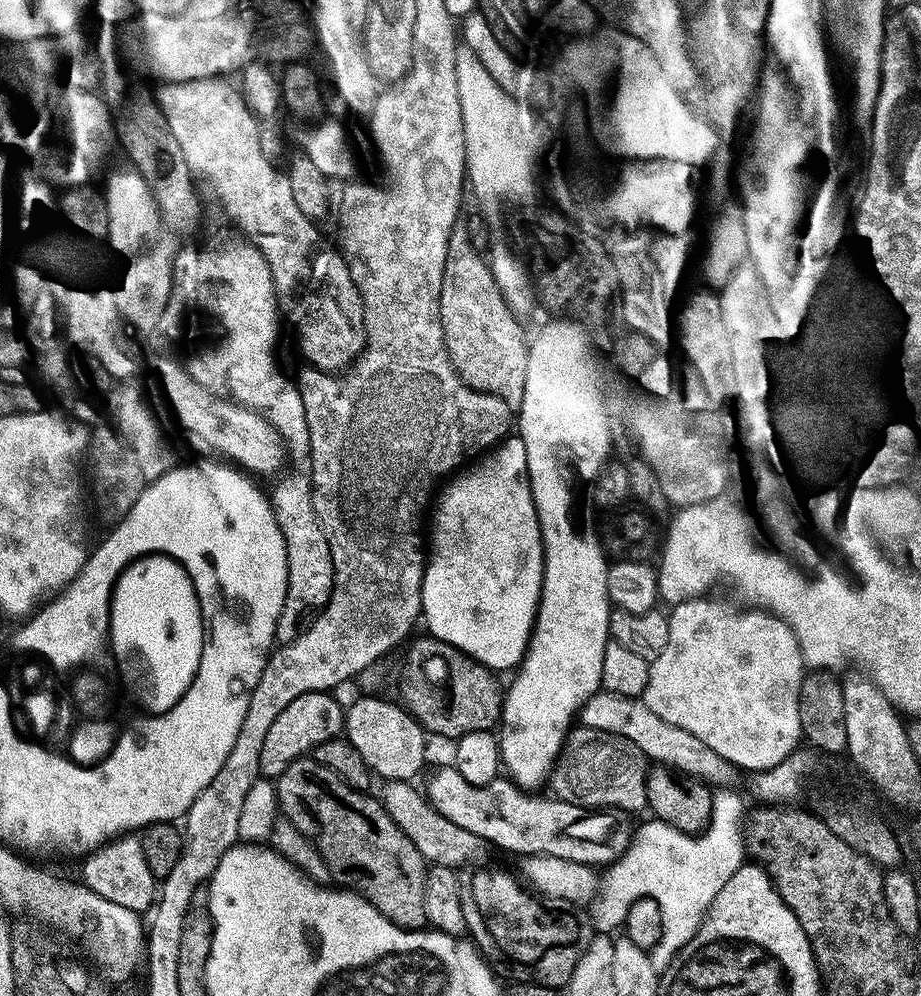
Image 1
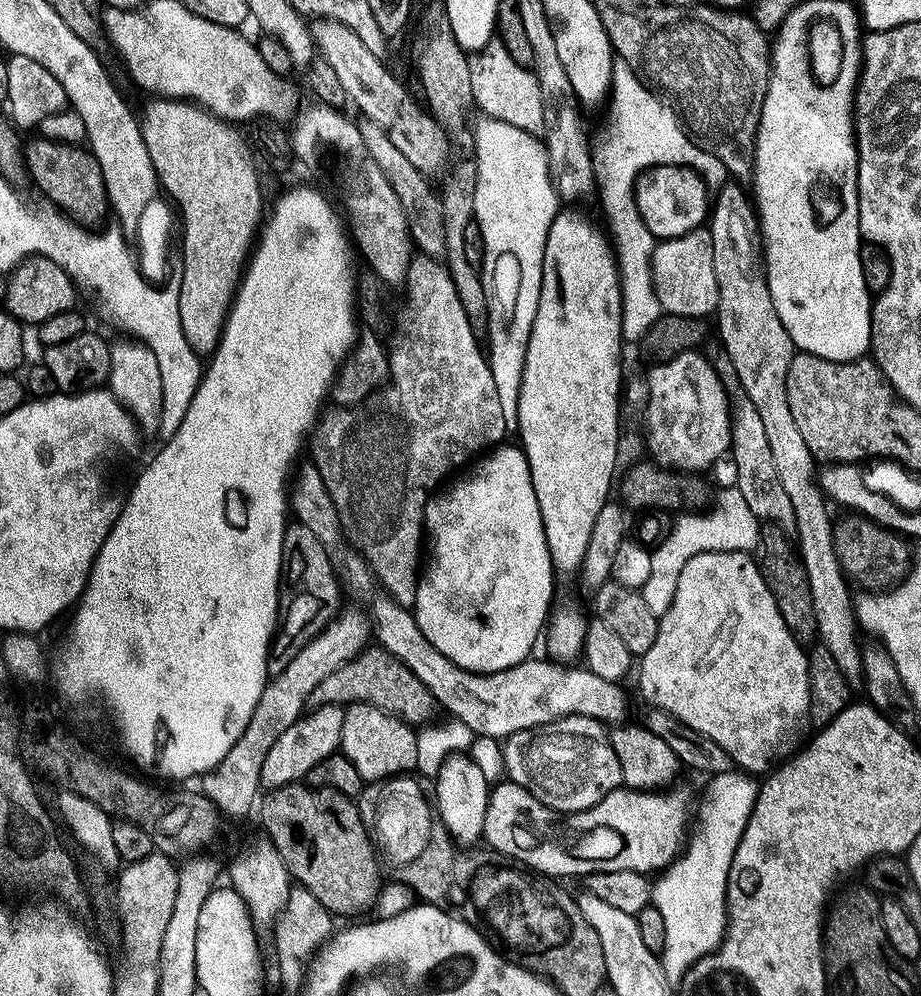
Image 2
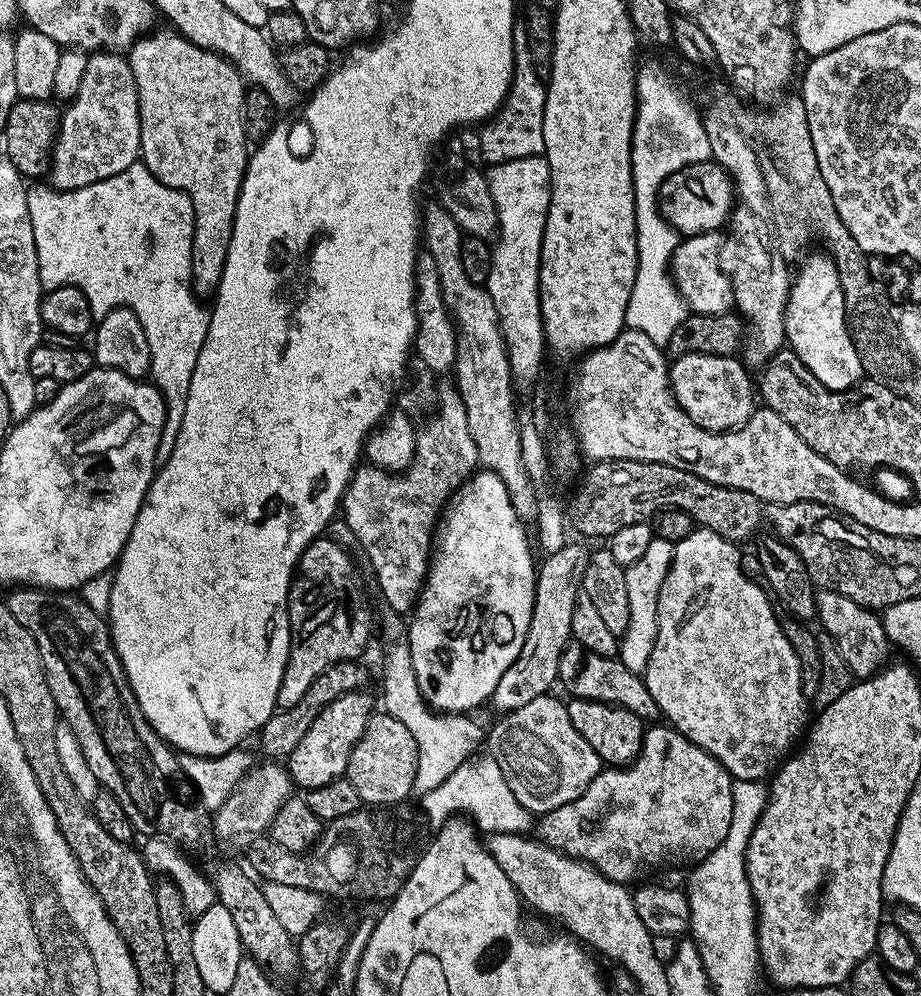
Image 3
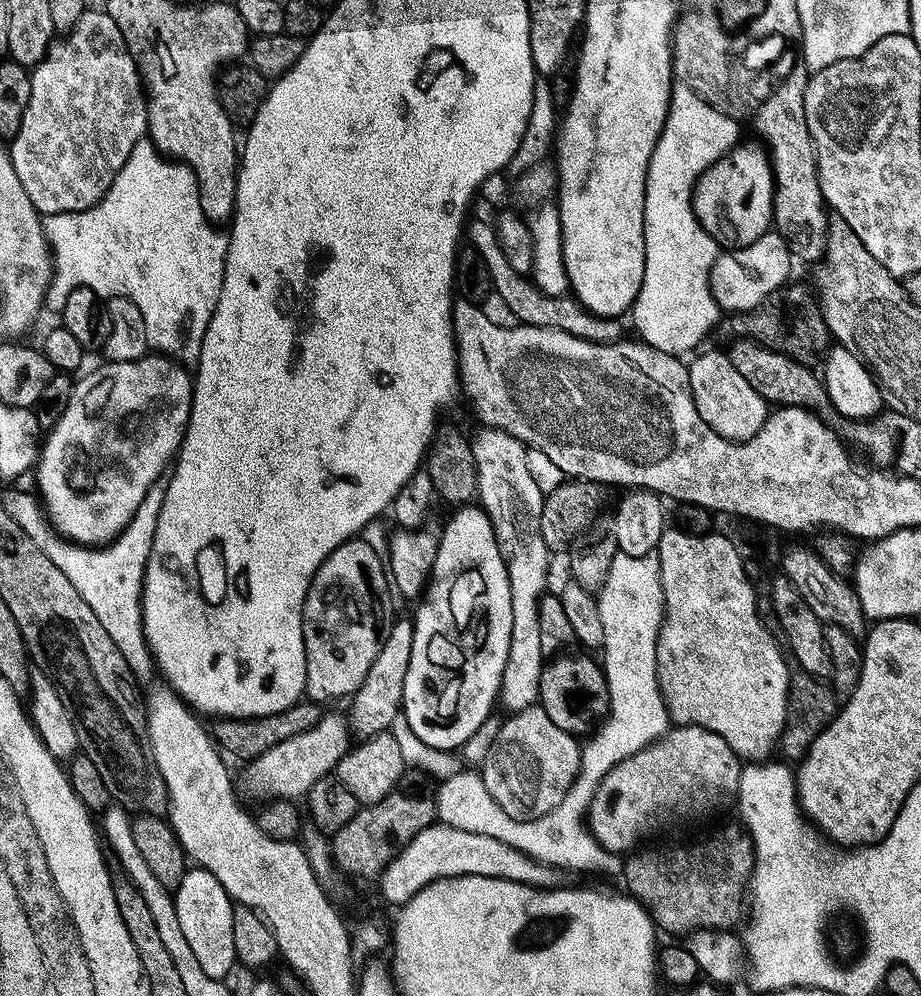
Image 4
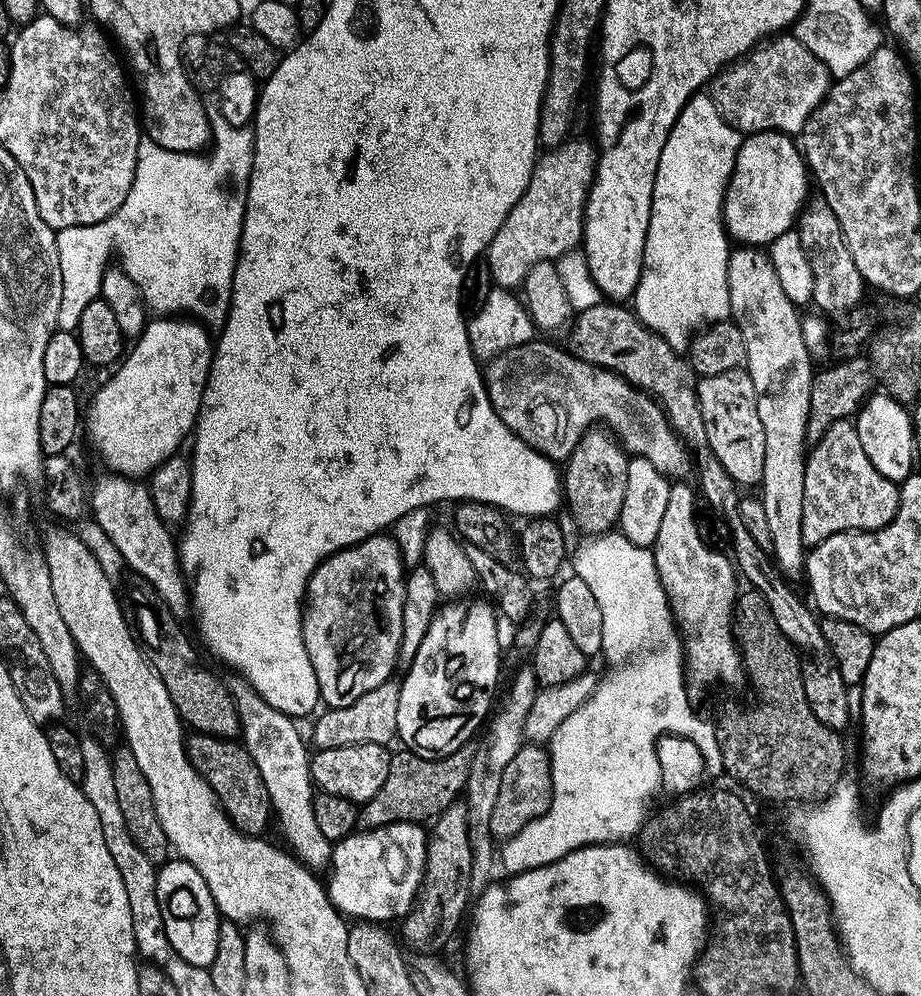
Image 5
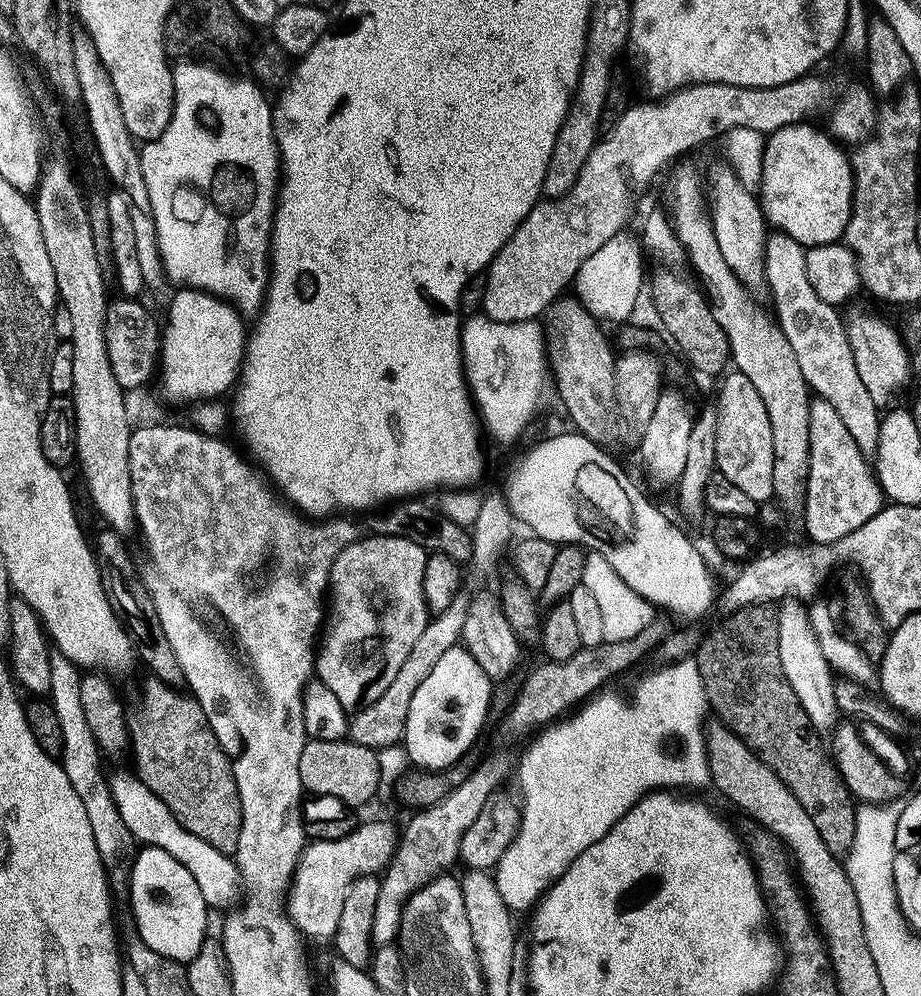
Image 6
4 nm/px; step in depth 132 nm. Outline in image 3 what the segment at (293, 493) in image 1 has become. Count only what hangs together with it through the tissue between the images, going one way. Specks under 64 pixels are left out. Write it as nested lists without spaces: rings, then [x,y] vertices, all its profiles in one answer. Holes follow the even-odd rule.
[[[321,538],[306,546],[306,550],[300,555],[300,560],[296,564],[288,599],[291,615],[300,616],[300,621],[297,619],[294,624],[292,652],[288,655],[288,665],[276,699],[277,709],[289,708],[302,702],[302,698],[306,698],[306,690],[310,690],[314,680],[338,662],[359,661],[368,639],[372,636],[372,612],[364,601],[364,584],[356,573],[356,564],[348,557],[348,552],[342,545],[328,539]]]

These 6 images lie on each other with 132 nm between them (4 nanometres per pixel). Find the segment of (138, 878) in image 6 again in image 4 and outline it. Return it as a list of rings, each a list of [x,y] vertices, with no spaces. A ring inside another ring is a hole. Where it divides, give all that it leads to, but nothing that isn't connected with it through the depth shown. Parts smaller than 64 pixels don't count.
[[[192,866],[187,869],[181,884],[174,891],[178,922],[182,925],[182,934],[186,934],[186,942],[190,942],[190,950],[198,958],[202,970],[210,974],[210,978],[224,980],[232,967],[237,967],[234,950],[234,918],[232,910],[234,901],[227,890],[205,868]]]

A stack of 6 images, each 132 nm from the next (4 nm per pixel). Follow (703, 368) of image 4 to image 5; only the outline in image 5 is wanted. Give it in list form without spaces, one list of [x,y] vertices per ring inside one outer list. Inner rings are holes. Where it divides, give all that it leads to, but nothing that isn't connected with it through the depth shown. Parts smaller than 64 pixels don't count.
[[[737,370],[713,376],[703,377],[697,385],[696,392],[700,402],[702,416],[705,418],[707,447],[716,456],[725,472],[736,481],[737,485],[752,484],[764,475],[764,459],[766,458],[766,430],[762,428],[762,418],[758,416],[758,402],[754,382],[747,371]]]

